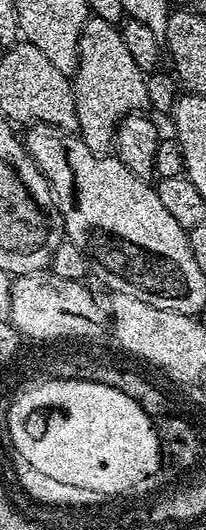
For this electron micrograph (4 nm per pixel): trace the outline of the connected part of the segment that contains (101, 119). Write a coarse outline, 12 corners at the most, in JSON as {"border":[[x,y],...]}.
{"border":[[92,16],[74,73],[79,139],[109,155],[149,107],[121,29]]}

